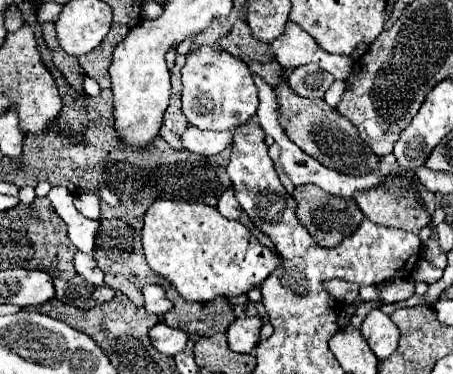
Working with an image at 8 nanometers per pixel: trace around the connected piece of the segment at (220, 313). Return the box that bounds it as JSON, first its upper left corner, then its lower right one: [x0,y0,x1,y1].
[164,289,236,337]

